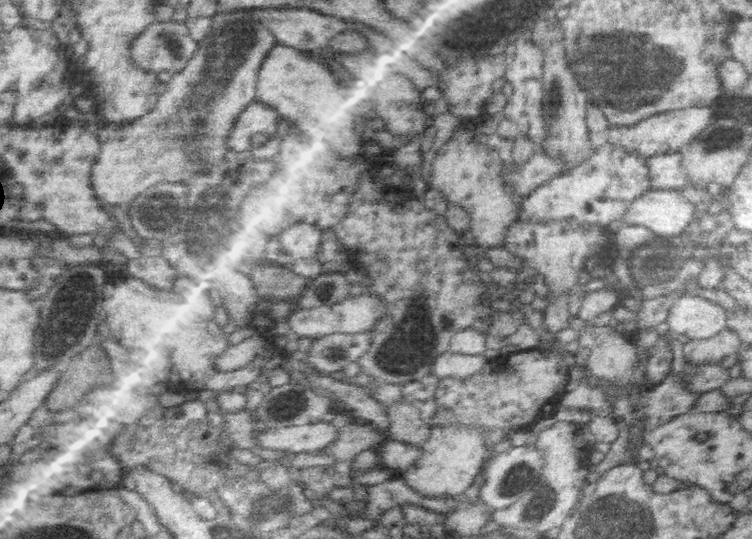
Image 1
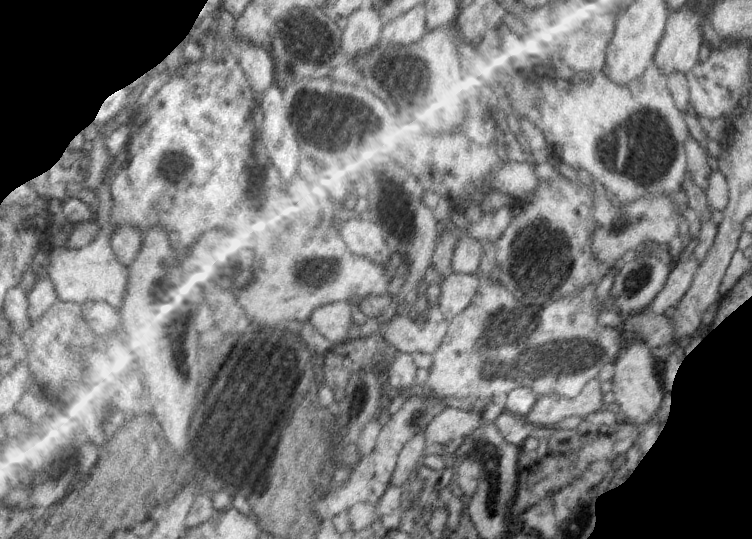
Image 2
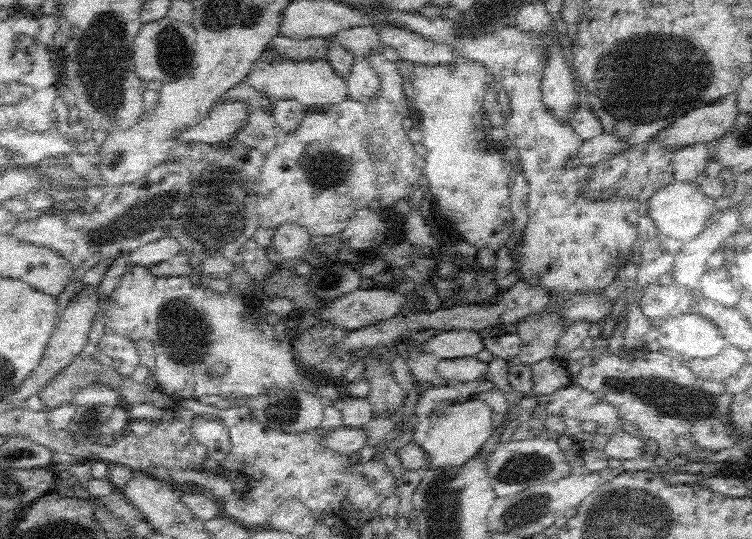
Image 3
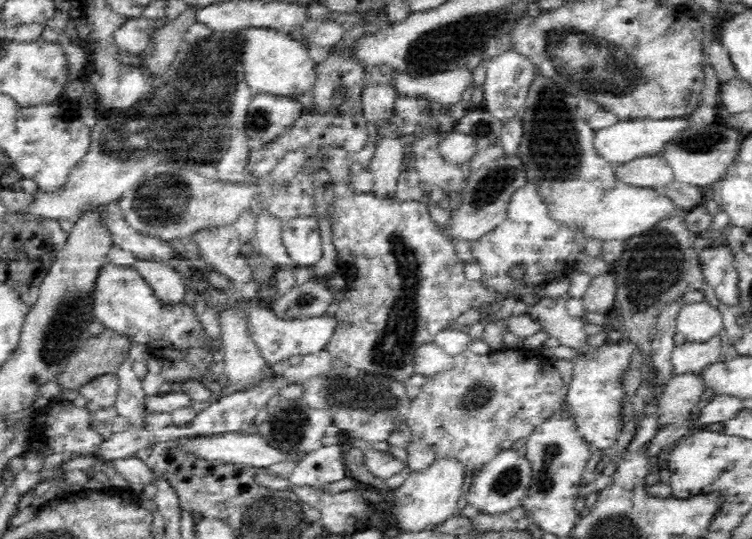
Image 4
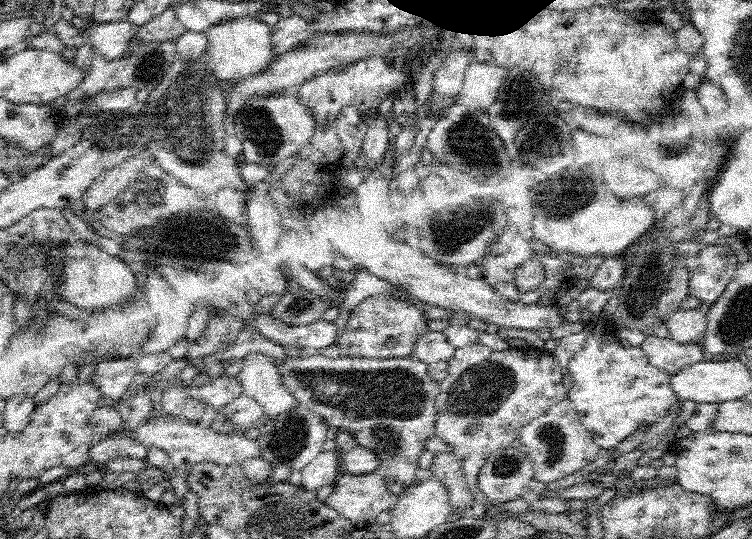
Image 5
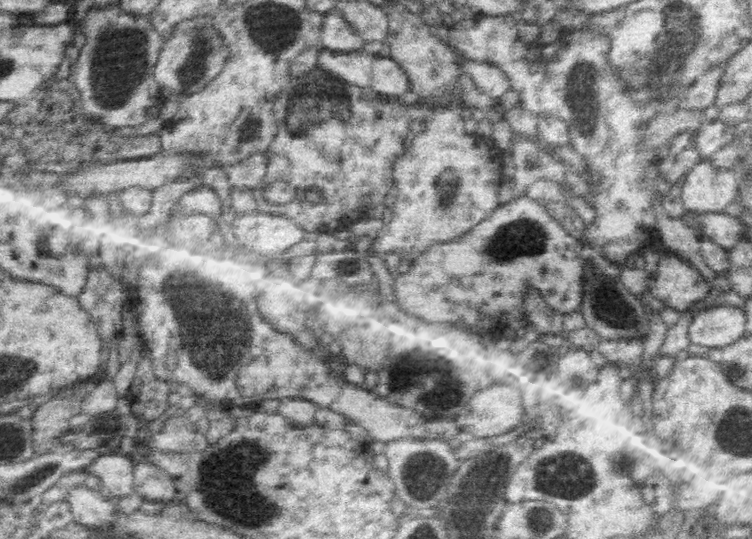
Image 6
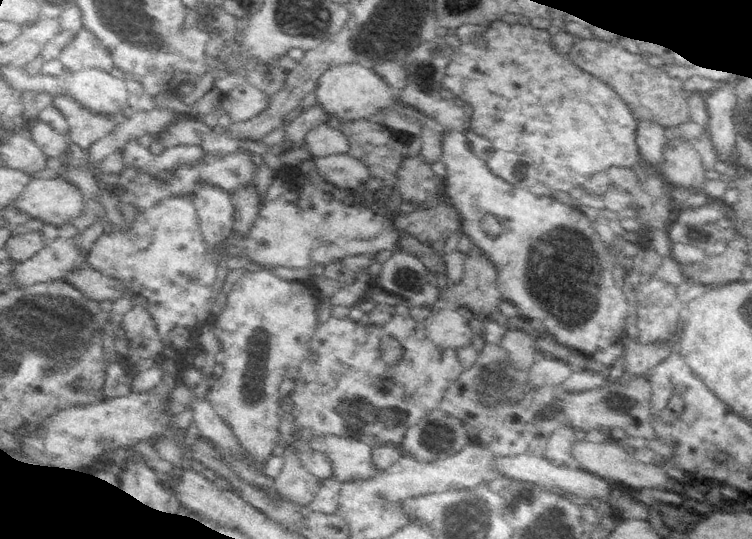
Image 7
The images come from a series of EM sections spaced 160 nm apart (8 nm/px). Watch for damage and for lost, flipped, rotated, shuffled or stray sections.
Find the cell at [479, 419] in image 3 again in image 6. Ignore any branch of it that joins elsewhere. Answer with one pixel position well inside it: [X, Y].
[497, 409]

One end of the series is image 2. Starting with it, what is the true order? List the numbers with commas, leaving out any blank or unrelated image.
2, 5, 4, 1, 3, 7, 6

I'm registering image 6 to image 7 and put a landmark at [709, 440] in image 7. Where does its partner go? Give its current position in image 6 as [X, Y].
[9, 233]

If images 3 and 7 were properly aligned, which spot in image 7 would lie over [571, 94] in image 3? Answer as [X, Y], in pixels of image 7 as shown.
[134, 360]

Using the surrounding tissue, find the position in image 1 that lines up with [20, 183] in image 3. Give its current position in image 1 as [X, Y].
[24, 192]

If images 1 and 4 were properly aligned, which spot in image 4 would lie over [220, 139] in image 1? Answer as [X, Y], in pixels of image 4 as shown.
[220, 129]

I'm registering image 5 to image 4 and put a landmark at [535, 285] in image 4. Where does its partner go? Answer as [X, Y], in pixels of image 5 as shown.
[544, 288]

